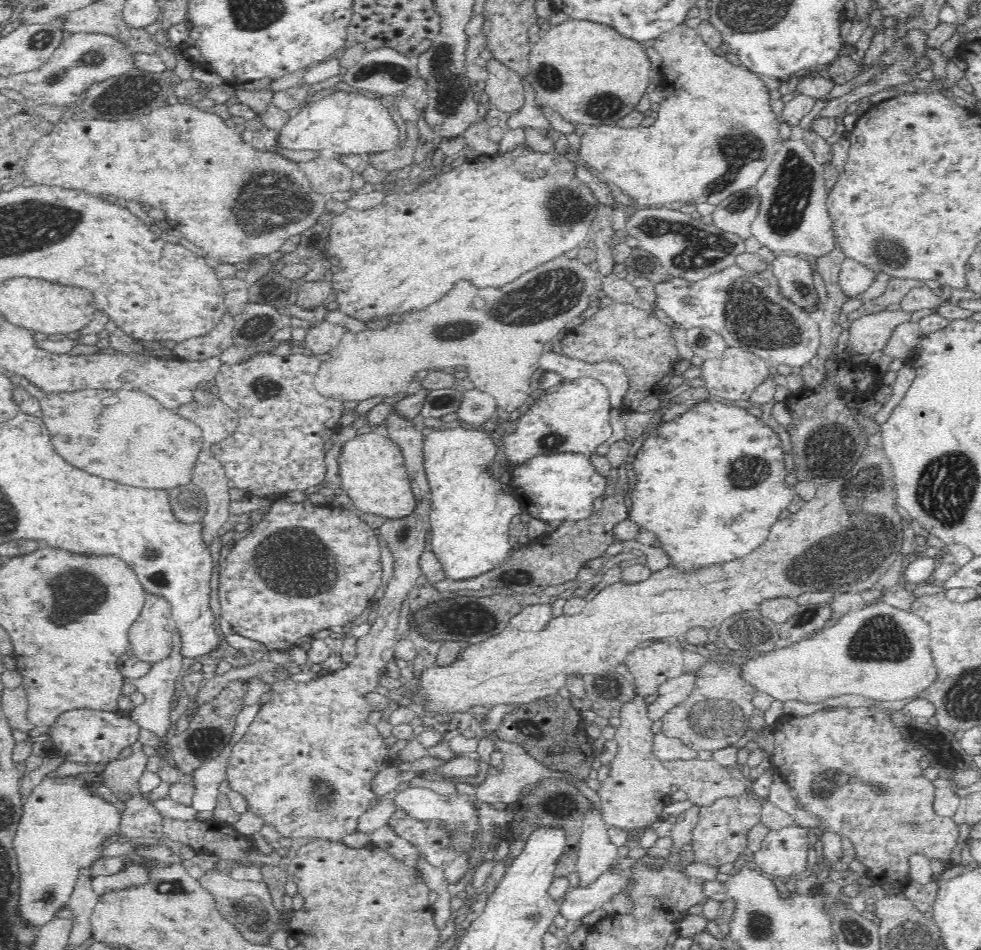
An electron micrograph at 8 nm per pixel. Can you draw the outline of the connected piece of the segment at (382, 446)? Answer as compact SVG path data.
M376 431L366 432L340 444L339 453L337 482L359 512L373 513L388 519L400 518L412 512L414 495L410 490L398 443Z

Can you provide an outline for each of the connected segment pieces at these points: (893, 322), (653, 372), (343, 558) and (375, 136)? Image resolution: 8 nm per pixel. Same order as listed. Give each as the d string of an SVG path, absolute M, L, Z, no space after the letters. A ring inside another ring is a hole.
M887 310L865 314L850 321L848 336L851 348L858 354L869 354L885 348L897 326L909 322L912 312Z
M613 303L606 308L600 307L592 316L576 322L566 332L566 338L561 341L562 353L593 364L614 362L622 365L629 388L621 411L636 410L644 396L663 390L678 358L670 328L648 310L635 308L632 304Z
M270 500L263 518L253 523L251 533L233 544L224 556L226 564L218 576L222 617L231 624L234 633L258 639L268 650L276 651L290 650L300 643L302 636L319 630L332 626L350 627L363 620L367 607L383 587L381 556L379 536L355 511L312 504L309 500Z
M352 90L335 91L317 102L308 101L291 113L277 141L279 146L286 149L318 150L333 156L358 156L395 150L400 145L400 134L394 119L382 104Z

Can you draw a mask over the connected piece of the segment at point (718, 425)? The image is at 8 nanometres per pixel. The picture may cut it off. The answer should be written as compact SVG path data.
M712 400L699 402L673 420L660 423L652 432L651 437L647 436L638 450L630 456L630 460L634 460L634 470L638 476L636 488L632 490L632 508L630 508L632 516L630 518L640 528L652 530L654 538L660 538L656 541L662 542L664 546L662 549L668 550L674 564L712 564L712 562L732 560L734 556L740 556L742 552L750 552L750 548L756 548L762 542L762 536L766 536L768 526L778 518L778 514L786 510L795 496L794 487L786 482L786 460L783 459L783 455L782 442L778 434L762 418L754 416L748 409Z

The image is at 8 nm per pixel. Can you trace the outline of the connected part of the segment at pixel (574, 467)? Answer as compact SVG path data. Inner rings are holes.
M557 452L549 455L539 454L528 457L522 464L517 464L510 472L510 485L507 490L516 498L534 520L547 522L548 524L559 524L562 521L574 518L586 518L590 513L590 506L596 498L602 496L606 490L608 480L600 474L600 471L592 464L586 454L577 452Z

